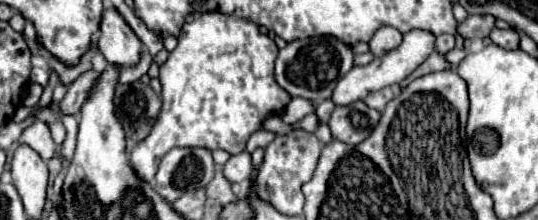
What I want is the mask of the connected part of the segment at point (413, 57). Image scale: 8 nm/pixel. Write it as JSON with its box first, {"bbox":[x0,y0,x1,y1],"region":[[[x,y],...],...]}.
{"bbox":[333,29,435,105],"region":[[[411,29],[407,33],[403,33],[403,41],[399,47],[391,49],[391,53],[385,53],[383,57],[377,57],[373,59],[369,65],[363,65],[363,67],[353,67],[335,87],[333,91],[333,101],[335,105],[349,105],[357,99],[363,99],[367,97],[367,93],[371,91],[379,91],[383,87],[389,87],[389,85],[395,85],[395,83],[401,83],[405,77],[409,77],[435,49],[435,35],[431,31],[425,31],[425,29]]]}

